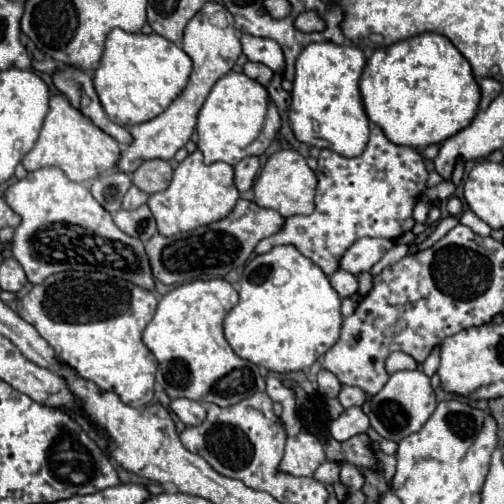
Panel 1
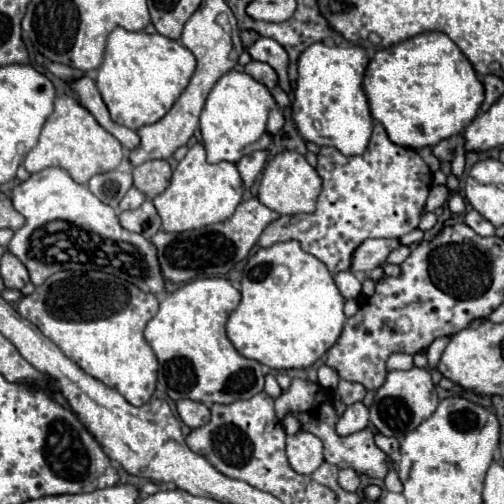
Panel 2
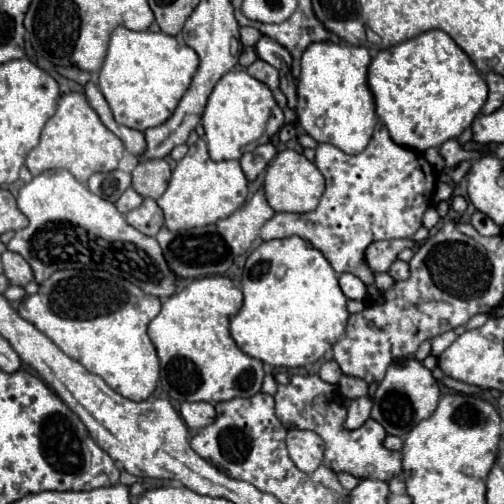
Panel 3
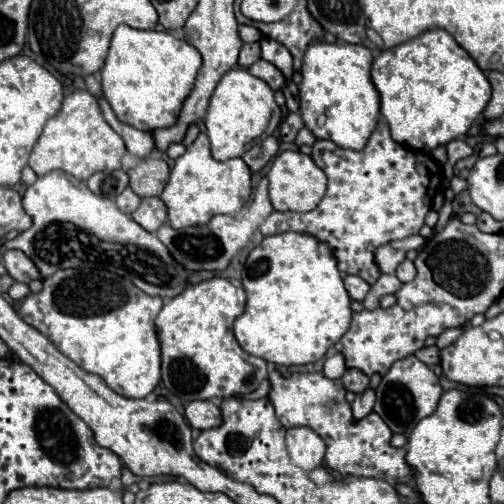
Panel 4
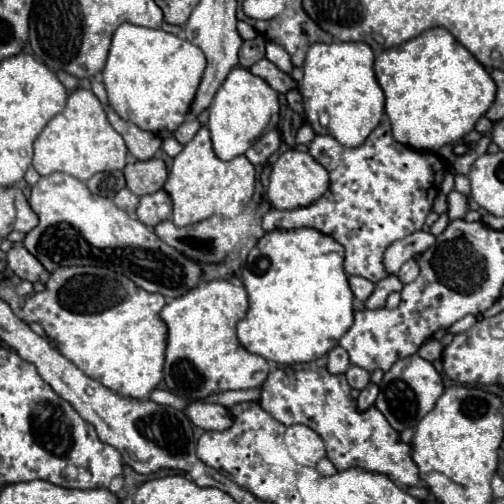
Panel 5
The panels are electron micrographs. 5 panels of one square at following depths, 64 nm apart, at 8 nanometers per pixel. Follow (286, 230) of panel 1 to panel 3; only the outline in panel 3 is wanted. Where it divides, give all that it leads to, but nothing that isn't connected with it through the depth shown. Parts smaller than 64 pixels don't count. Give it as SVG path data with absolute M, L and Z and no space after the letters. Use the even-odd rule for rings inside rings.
M382 122L376 124L376 130L374 130L368 146L360 154L350 156L332 144L318 144L314 164L318 166L318 170L322 172L322 176L326 180L326 190L320 198L318 208L308 214L276 214L272 220L268 220L264 224L264 228L260 230L260 236L264 242L300 236L302 240L310 242L312 248L320 250L338 274L350 272L350 274L356 274L362 282L372 284L374 272L364 268L364 248L374 240L410 238L422 226L422 214L430 206L430 200L432 200L432 194L434 194L434 188L438 182L438 174L420 152L392 142L392 138Z

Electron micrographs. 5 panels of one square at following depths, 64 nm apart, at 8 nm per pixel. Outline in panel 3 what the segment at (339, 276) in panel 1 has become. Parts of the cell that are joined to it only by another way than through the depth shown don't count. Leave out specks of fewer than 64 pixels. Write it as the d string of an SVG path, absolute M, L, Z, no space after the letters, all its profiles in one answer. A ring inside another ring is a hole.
M344 272L344 274L340 274L338 280L340 280L340 288L346 294L346 298L350 298L350 300L364 300L366 298L366 284L358 276Z

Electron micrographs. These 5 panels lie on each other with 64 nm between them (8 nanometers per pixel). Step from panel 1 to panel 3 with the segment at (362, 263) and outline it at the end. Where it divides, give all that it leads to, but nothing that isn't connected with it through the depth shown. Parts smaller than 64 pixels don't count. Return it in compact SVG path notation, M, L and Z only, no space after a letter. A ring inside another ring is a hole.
M378 240L372 242L364 252L364 262L374 272L386 272L396 260L396 254L404 248L412 248L412 240Z

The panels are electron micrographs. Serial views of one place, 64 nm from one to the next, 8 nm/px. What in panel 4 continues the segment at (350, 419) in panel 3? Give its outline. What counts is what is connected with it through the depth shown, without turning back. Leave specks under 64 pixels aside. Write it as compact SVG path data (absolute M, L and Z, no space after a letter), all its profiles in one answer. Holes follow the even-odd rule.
M368 388L368 392L356 396L356 400L352 402L352 416L354 416L354 422L366 418L370 412L372 412L372 406L374 406L374 390Z

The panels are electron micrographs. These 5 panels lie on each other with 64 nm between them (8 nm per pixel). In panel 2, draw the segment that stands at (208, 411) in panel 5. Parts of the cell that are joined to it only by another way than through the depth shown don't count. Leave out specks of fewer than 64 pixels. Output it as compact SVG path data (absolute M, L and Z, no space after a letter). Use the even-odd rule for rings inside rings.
M178 400L176 410L178 410L180 420L190 428L198 428L200 424L206 424L208 416L210 416L208 408L200 402L194 402L194 400Z

